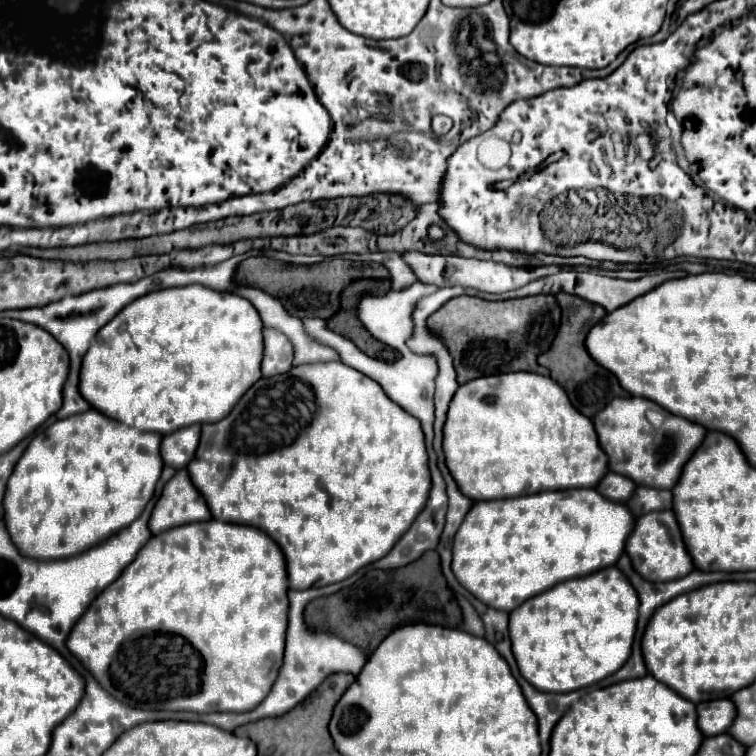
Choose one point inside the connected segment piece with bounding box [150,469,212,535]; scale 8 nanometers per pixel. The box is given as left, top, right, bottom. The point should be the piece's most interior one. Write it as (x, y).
(180, 503)

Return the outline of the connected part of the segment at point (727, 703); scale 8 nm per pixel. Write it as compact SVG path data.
M714 699L710 703L698 703L698 727L706 737L728 731L736 717L736 705L730 699Z

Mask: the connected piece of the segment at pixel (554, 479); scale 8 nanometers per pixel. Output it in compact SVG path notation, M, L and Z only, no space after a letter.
M528 371L478 377L460 385L444 425L444 455L460 491L474 501L596 487L608 473L594 423L576 411L552 377Z

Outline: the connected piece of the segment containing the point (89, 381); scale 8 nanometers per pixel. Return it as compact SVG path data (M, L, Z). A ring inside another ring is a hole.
M184 285L152 291L126 305L110 323L102 327L102 331L98 331L80 369L80 393L86 397L86 401L92 403L94 409L102 411L106 417L118 419L122 425L138 431L156 431L160 435L168 435L194 423L216 423L218 419L224 419L230 409L234 409L234 403L238 403L238 399L252 387L252 383L262 377L262 327L264 323L262 319L258 319L258 311L254 311L254 305L232 291L214 291L204 285Z

